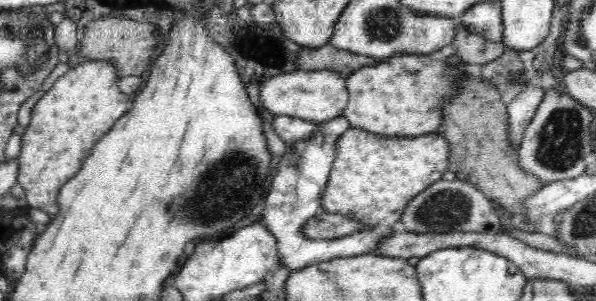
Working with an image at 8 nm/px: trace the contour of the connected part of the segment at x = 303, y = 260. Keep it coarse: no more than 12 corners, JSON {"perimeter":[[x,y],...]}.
{"perimeter":[[343,116],[286,142],[264,224],[290,273],[376,252],[389,228],[311,240],[301,225],[322,211]]}

